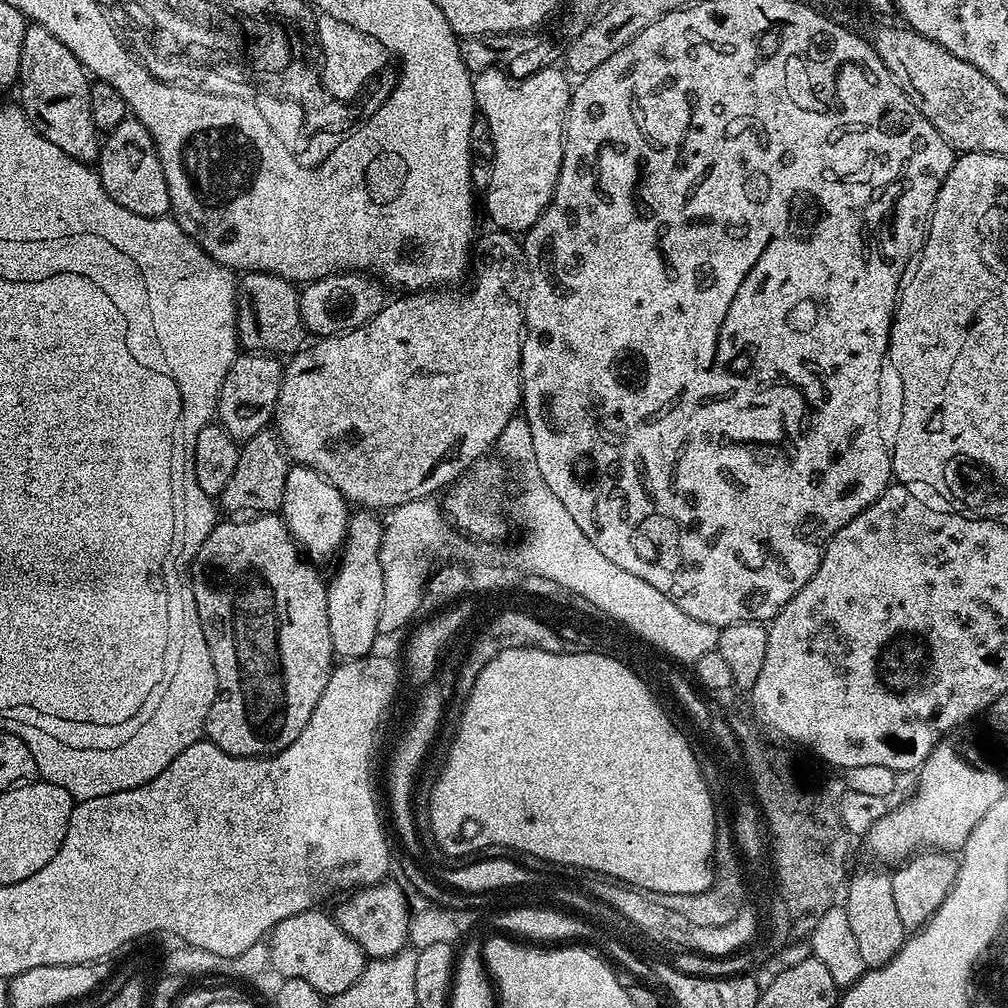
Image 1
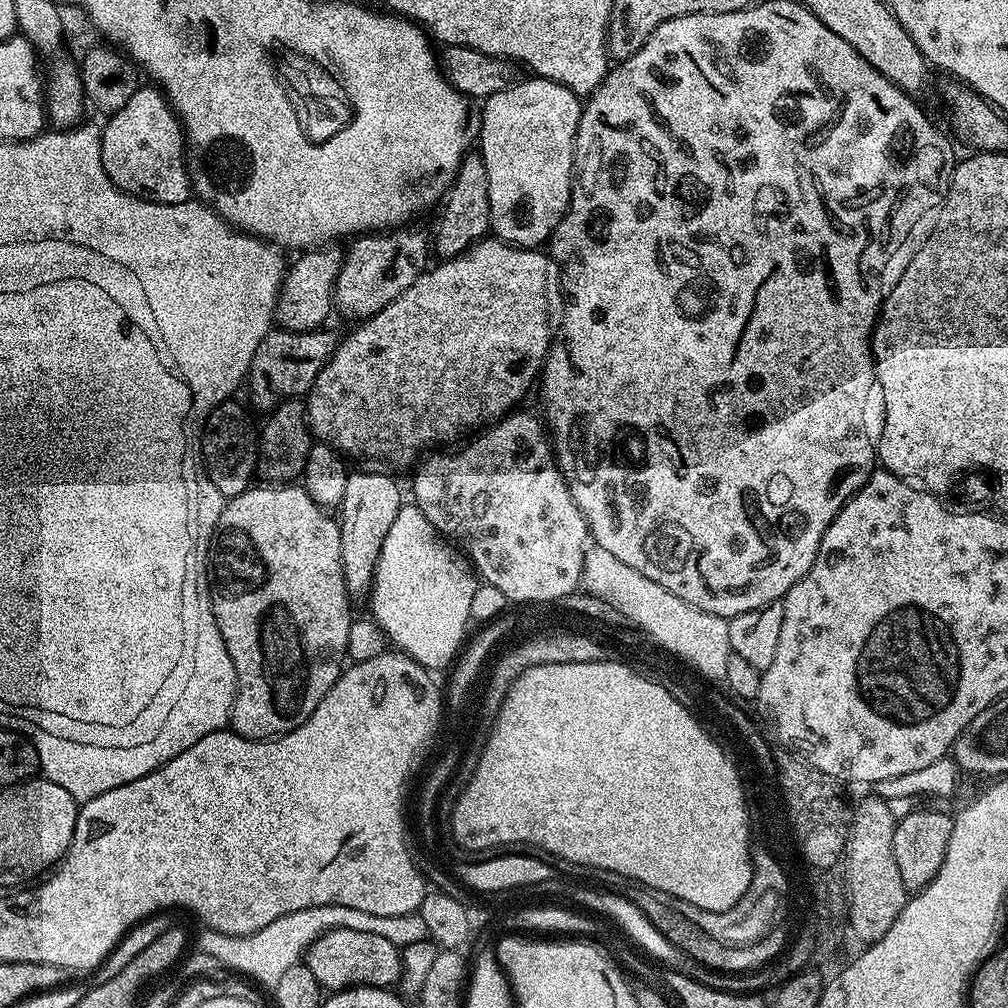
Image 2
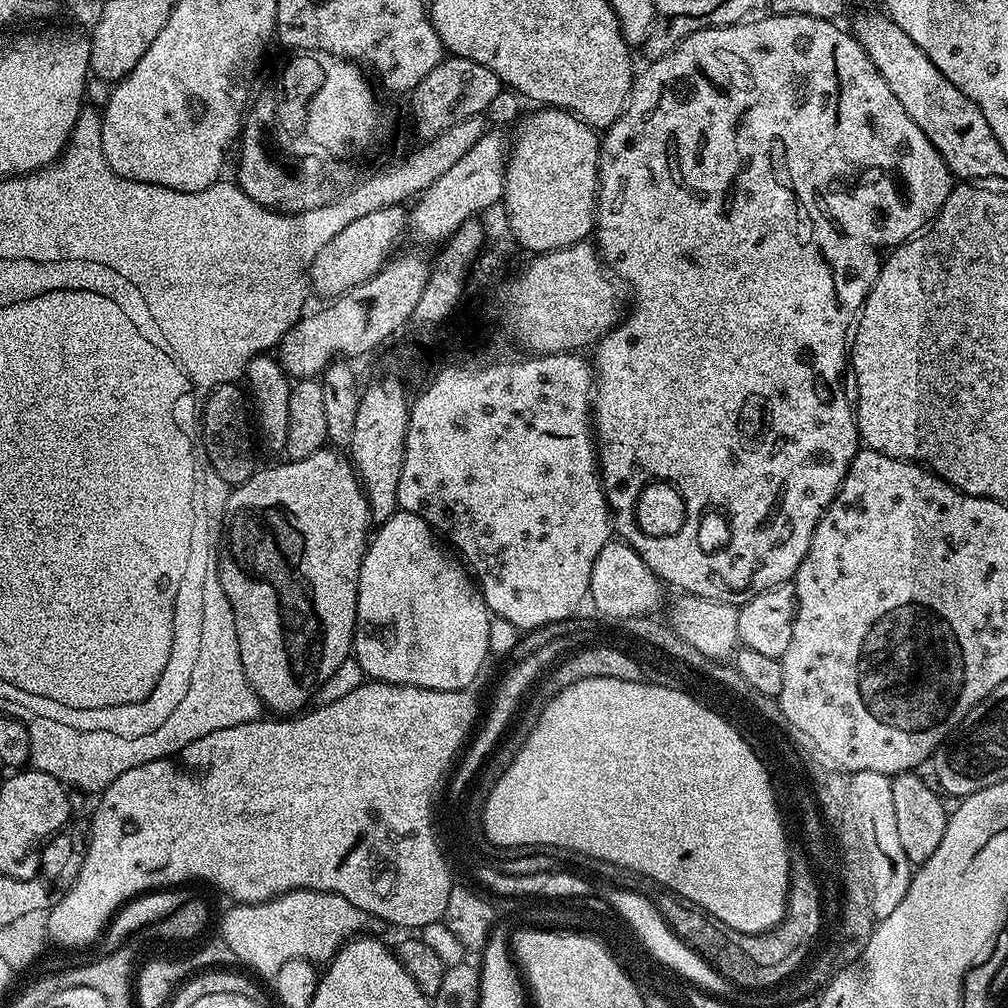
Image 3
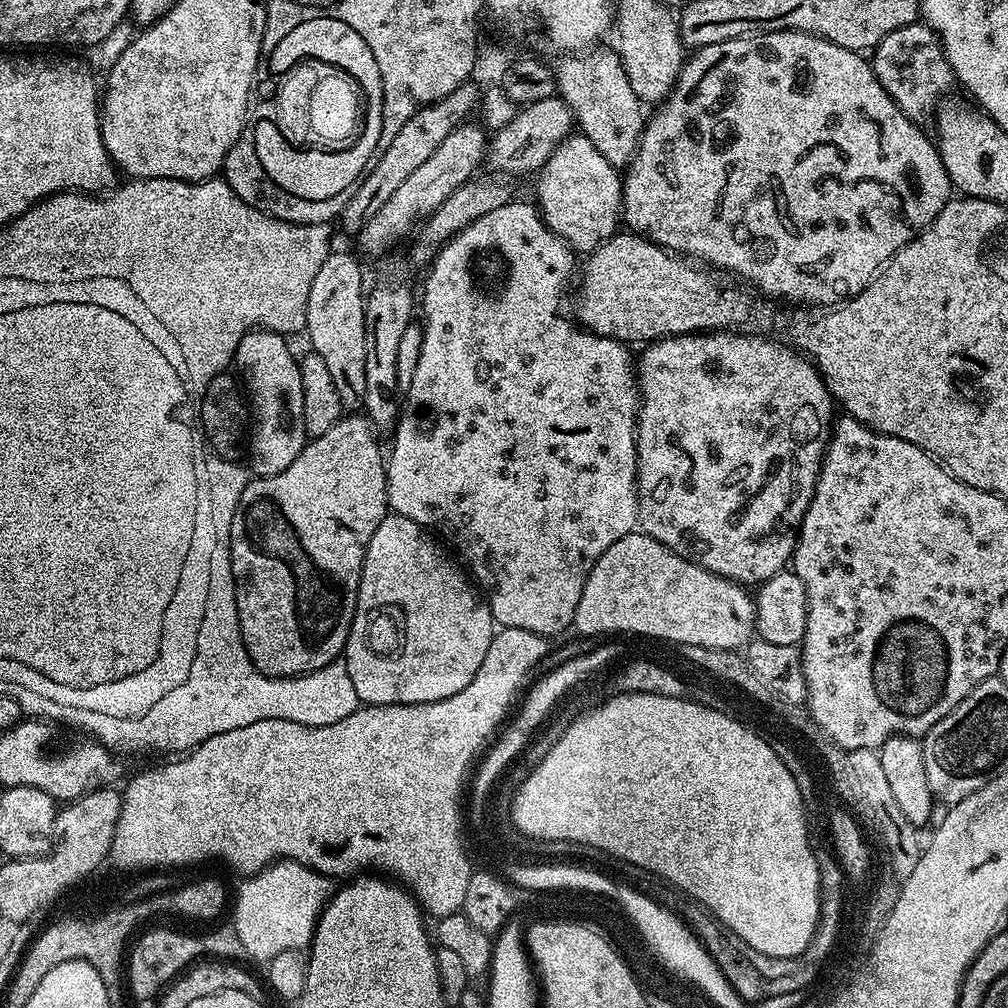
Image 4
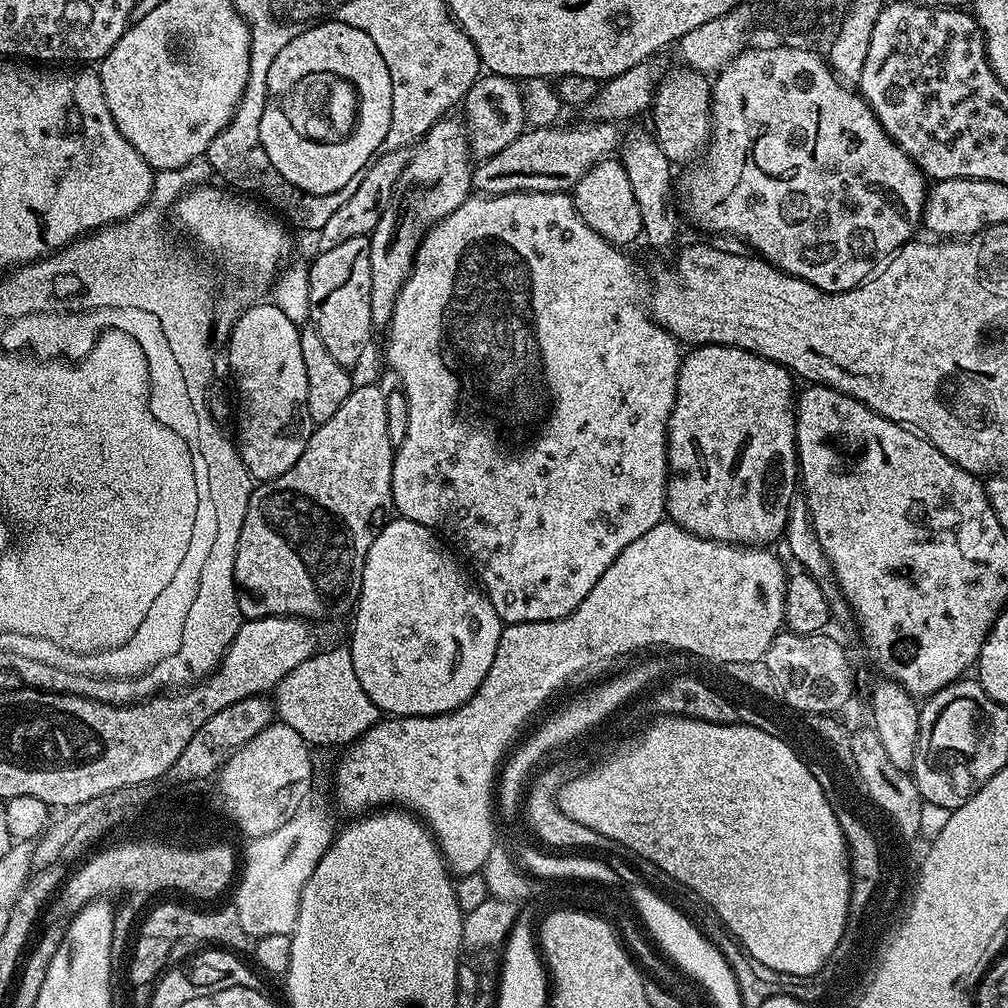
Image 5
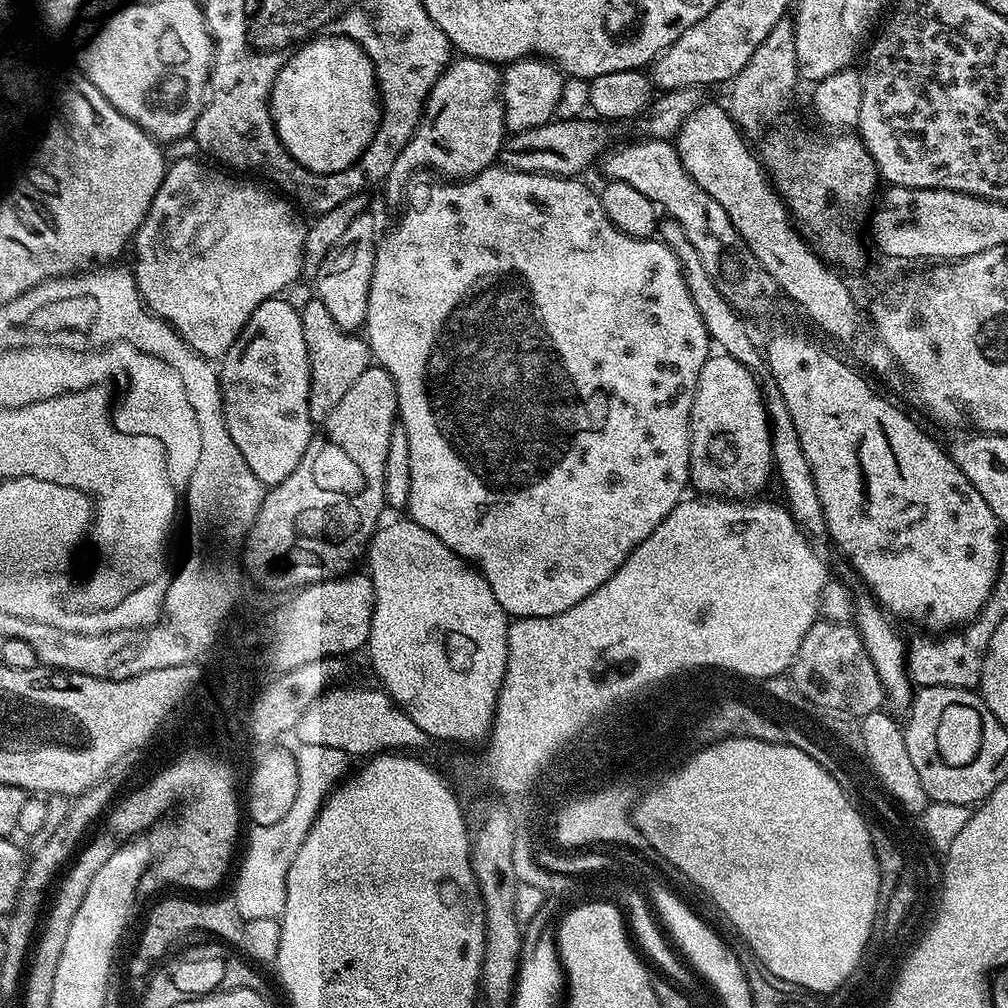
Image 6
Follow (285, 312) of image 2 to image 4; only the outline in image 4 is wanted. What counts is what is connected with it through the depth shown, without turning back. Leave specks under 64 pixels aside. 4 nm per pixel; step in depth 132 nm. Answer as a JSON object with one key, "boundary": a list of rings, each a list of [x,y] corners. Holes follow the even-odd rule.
{"boundary":[[[462,122],[453,132],[446,134],[446,138],[442,138],[442,146],[438,146],[438,150],[434,150],[434,154],[430,154],[430,158],[426,158],[426,162],[422,162],[422,166],[418,166],[418,170],[414,170],[414,174],[410,174],[410,178],[406,178],[394,194],[390,194],[390,202],[386,202],[386,206],[382,206],[382,210],[364,224],[358,233],[362,251],[372,256],[390,251],[408,231],[411,233],[417,227],[421,218],[431,216],[442,202],[446,202],[446,198],[450,198],[450,194],[454,194],[454,190],[458,190],[458,186],[477,175],[476,167],[486,160],[489,137],[479,123],[468,123]]]}

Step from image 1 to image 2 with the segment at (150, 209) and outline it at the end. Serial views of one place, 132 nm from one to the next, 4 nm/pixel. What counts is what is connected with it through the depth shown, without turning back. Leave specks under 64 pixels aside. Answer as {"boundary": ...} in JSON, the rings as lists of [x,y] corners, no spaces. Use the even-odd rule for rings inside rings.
{"boundary":[[[141,86],[131,96],[130,102],[122,106],[122,110],[111,113],[107,117],[108,125],[103,125],[100,134],[102,146],[102,166],[121,192],[129,192],[131,196],[137,196],[150,202],[159,204],[181,204],[193,195],[192,180],[188,177],[188,162],[186,159],[186,141],[184,129],[179,116],[172,111],[172,105],[168,103],[168,97],[160,91],[159,87]]]}

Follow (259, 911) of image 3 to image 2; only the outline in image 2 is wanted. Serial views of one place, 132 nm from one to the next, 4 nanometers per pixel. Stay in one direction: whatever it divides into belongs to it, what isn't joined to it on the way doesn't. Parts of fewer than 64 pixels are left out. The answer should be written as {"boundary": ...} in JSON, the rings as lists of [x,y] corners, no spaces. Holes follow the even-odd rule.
{"boundary":[[[331,904],[330,906],[314,906],[306,910],[294,910],[278,918],[278,922],[270,922],[270,926],[262,926],[262,930],[249,936],[231,936],[204,930],[197,938],[195,947],[201,952],[210,954],[211,958],[216,958],[221,969],[229,968],[232,971],[229,973],[239,974],[257,985],[265,984],[268,990],[272,990],[275,989],[278,978],[282,978],[285,970],[290,970],[290,966],[301,963],[309,946],[318,937],[335,928],[362,930],[362,934],[378,934],[378,938],[386,938],[401,950],[406,946],[414,946],[414,942],[429,939],[429,932],[419,912],[411,912],[405,916],[383,916],[354,910],[354,906]]]}

